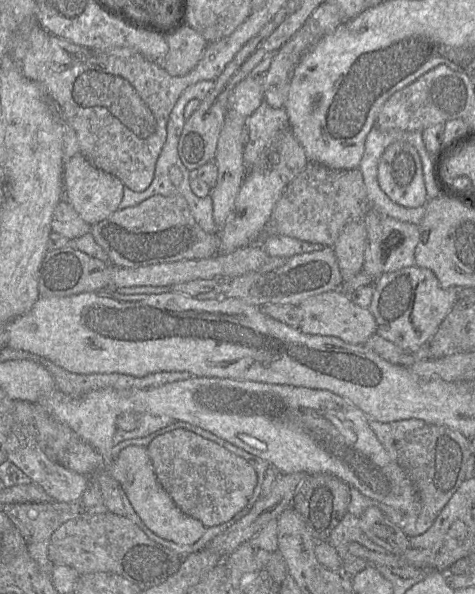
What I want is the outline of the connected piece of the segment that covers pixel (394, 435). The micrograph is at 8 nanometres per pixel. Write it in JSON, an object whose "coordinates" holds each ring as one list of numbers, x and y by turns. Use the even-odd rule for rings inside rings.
{"coordinates":[[408,419,390,423,370,421,370,428,383,445,389,456,397,460,397,442,409,433,421,429,427,424,419,419]]}

